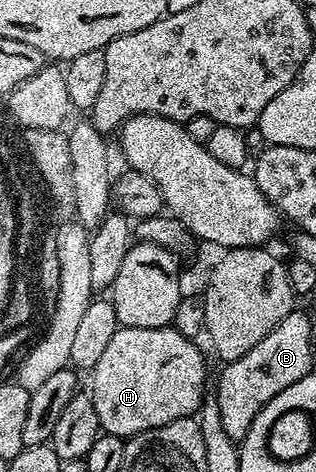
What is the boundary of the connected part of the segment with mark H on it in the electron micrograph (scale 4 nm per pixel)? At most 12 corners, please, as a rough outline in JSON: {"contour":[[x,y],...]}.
{"contour":[[172,325],[121,327],[90,372],[101,432],[195,416],[204,355]]}

